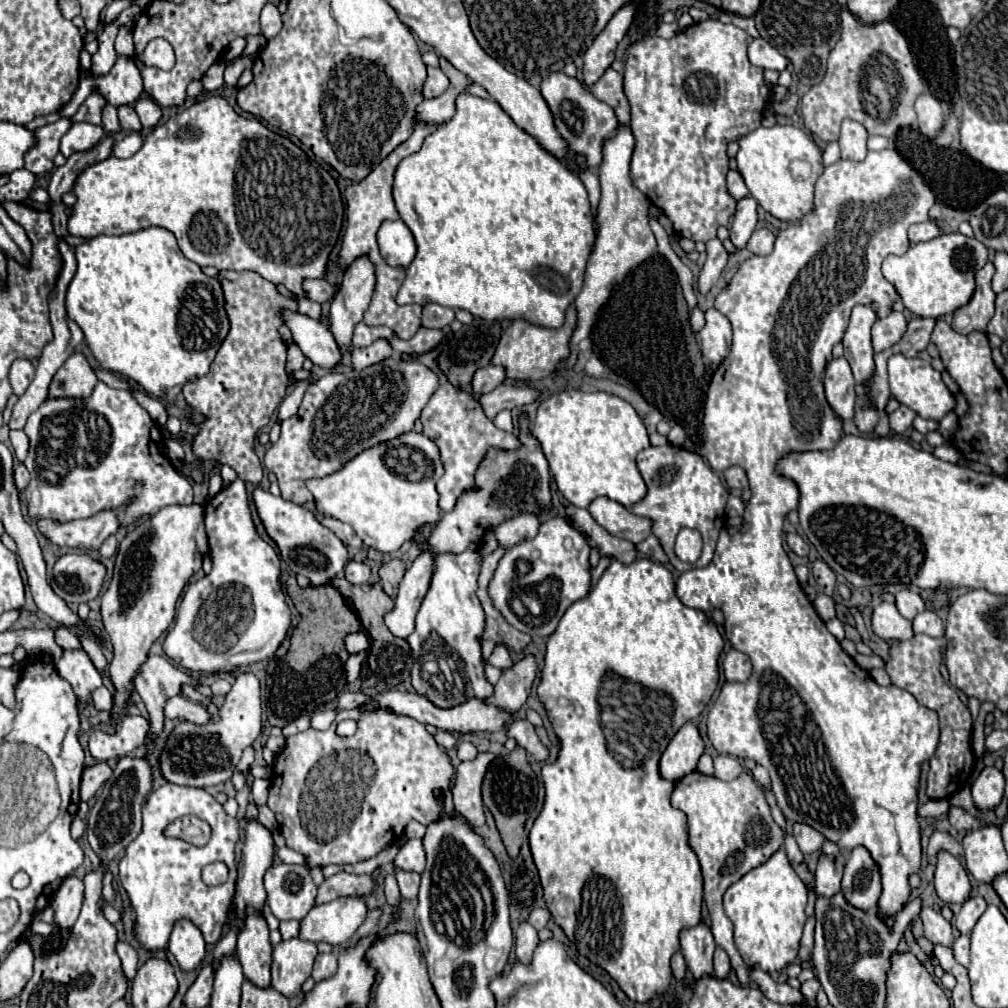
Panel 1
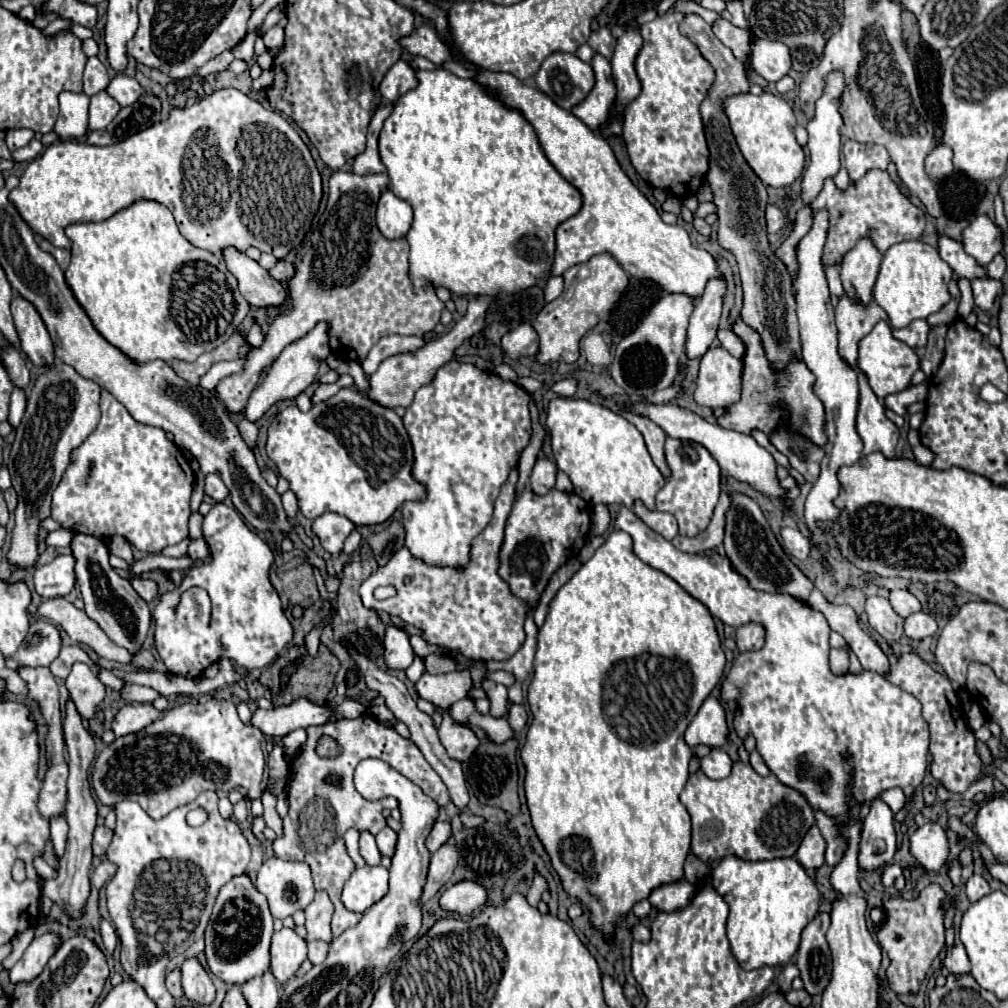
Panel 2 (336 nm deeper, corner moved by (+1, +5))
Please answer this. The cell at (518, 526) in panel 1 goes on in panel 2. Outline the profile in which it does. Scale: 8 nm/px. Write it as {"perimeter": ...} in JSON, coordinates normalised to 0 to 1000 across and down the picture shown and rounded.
{"perimeter":[[[534,453],[532,459],[530,459],[530,465],[526,469],[526,481],[528,481],[528,487],[534,489],[534,491],[542,491],[550,479],[552,479],[552,459],[544,453]]]}

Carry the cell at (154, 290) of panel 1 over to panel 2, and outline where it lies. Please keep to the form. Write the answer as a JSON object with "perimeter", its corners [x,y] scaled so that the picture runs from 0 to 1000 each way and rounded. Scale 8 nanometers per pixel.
{"perimeter":[[[133,199],[103,219],[73,221],[67,223],[63,231],[71,239],[71,259],[63,273],[73,295],[99,332],[135,360],[151,356],[194,358],[200,350],[220,342],[248,309],[246,299],[238,293],[236,281],[222,265],[222,259],[187,241],[177,229],[171,211],[157,199]]]}

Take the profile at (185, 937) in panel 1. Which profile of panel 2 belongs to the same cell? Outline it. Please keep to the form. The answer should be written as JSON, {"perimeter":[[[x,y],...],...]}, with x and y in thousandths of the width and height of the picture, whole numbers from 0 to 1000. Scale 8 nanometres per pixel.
{"perimeter":[[[194,949],[181,957],[181,981],[190,997],[208,997],[214,989],[214,979]]]}

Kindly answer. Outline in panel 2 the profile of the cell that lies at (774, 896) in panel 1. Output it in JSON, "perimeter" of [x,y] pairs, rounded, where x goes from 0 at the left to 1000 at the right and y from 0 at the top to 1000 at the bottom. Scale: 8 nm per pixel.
{"perimeter":[[[722,848],[708,860],[706,878],[724,900],[720,928],[736,961],[780,957],[792,943],[796,922],[810,910],[813,898],[810,876],[788,850],[738,854]]]}

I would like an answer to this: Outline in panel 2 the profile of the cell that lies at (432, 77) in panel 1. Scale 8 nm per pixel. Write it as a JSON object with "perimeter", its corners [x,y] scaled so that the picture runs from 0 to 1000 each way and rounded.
{"perimeter":[[[395,61],[391,66],[387,66],[385,72],[381,74],[377,86],[375,86],[379,98],[381,100],[393,100],[397,94],[411,88],[415,84],[415,78],[411,72],[413,70],[403,61]]]}

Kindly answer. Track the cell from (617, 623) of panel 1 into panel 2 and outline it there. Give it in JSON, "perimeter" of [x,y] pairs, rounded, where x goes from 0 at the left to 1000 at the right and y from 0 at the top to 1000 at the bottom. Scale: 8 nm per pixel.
{"perimeter":[[[605,527],[599,533],[599,539],[591,545],[591,549],[548,592],[540,620],[534,624],[530,672],[524,682],[524,699],[528,705],[528,717],[522,729],[522,737],[516,745],[516,751],[522,761],[520,781],[522,781],[524,803],[528,809],[528,818],[548,852],[548,860],[554,864],[558,872],[560,884],[567,890],[573,890],[581,898],[587,918],[591,922],[597,922],[601,928],[607,926],[607,916],[611,914],[611,910],[621,908],[627,902],[627,898],[631,894],[641,892],[649,880],[679,870],[677,860],[685,844],[685,809],[673,791],[683,773],[683,757],[688,751],[687,743],[679,735],[679,725],[688,713],[688,709],[692,707],[698,693],[714,676],[720,660],[718,646],[714,642],[714,634],[704,606],[692,594],[683,590],[683,586],[677,584],[661,568],[637,559],[625,547],[625,539],[627,533],[623,529]]]}

